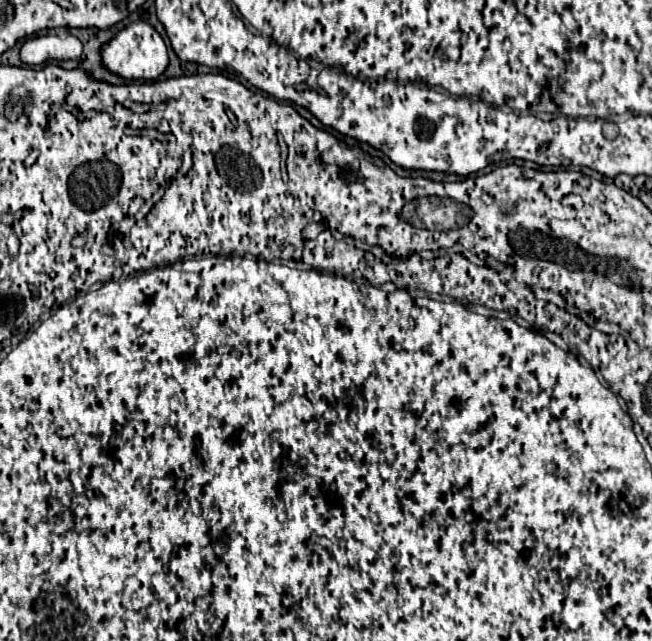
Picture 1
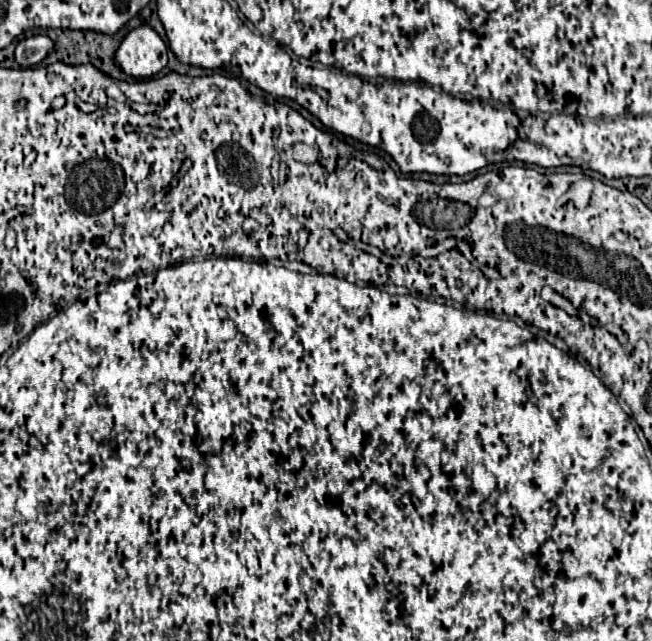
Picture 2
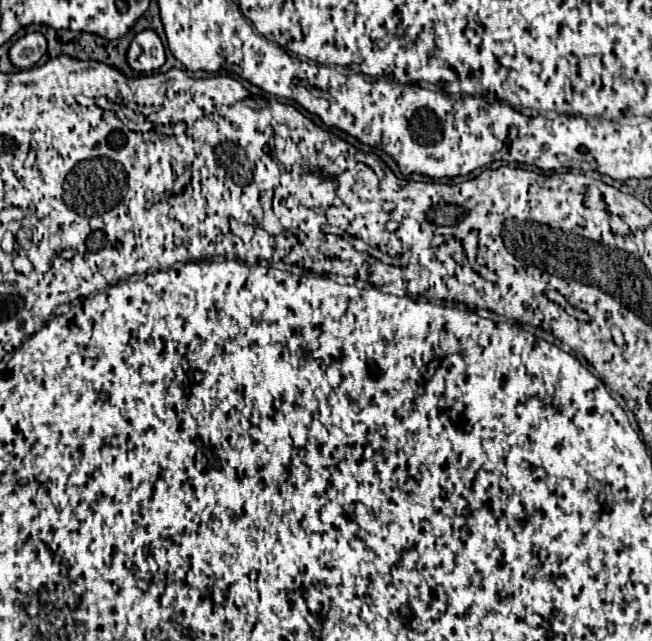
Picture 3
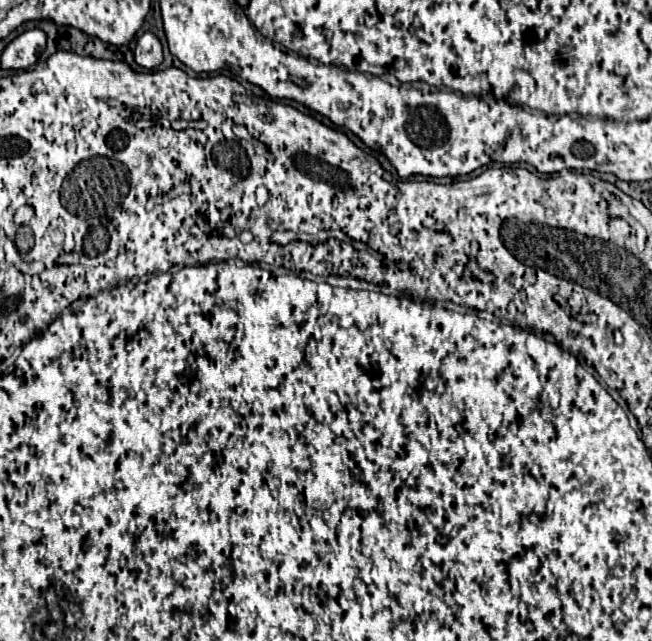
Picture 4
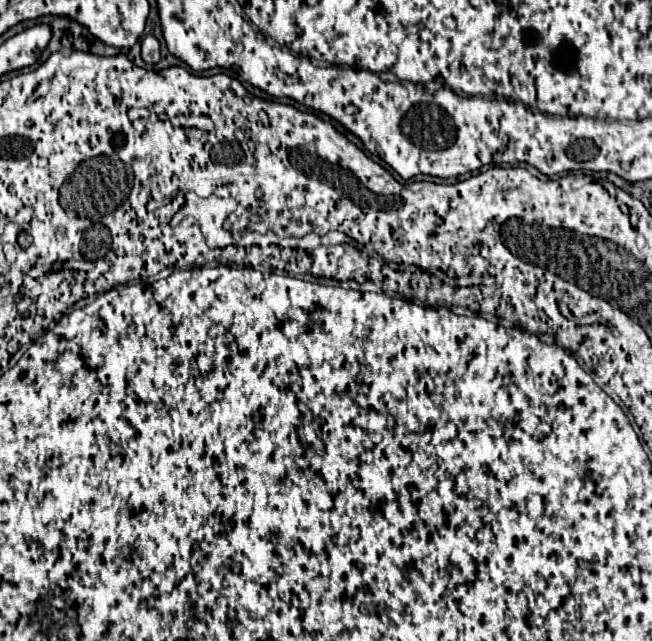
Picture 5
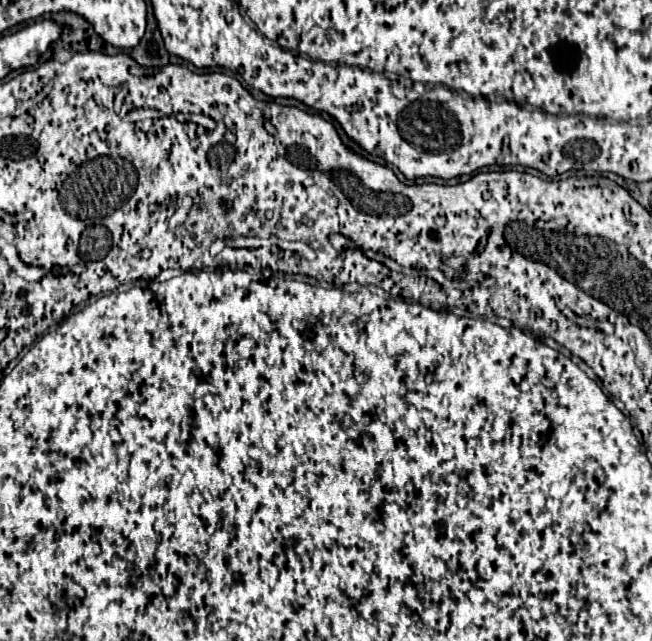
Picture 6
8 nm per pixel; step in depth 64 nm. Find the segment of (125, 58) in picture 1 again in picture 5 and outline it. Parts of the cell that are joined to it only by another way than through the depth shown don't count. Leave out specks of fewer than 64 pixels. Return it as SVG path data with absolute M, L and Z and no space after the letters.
M144 36L142 38L142 50L140 50L140 56L146 64L156 64L160 60L160 44L154 36Z

